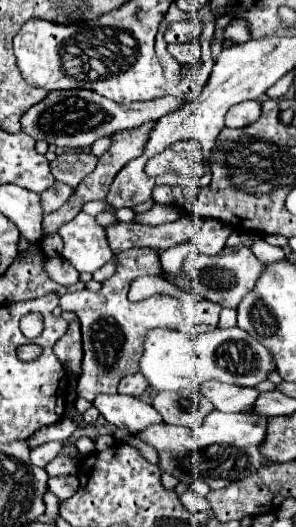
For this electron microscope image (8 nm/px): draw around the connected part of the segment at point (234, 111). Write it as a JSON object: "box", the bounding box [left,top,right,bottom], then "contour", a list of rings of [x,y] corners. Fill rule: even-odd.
{"box":[225,101,261,127],"contour":[[[243,101],[243,103],[233,105],[227,111],[225,125],[227,127],[245,127],[245,125],[253,123],[259,115],[261,115],[261,103],[257,103],[257,101]]]}

